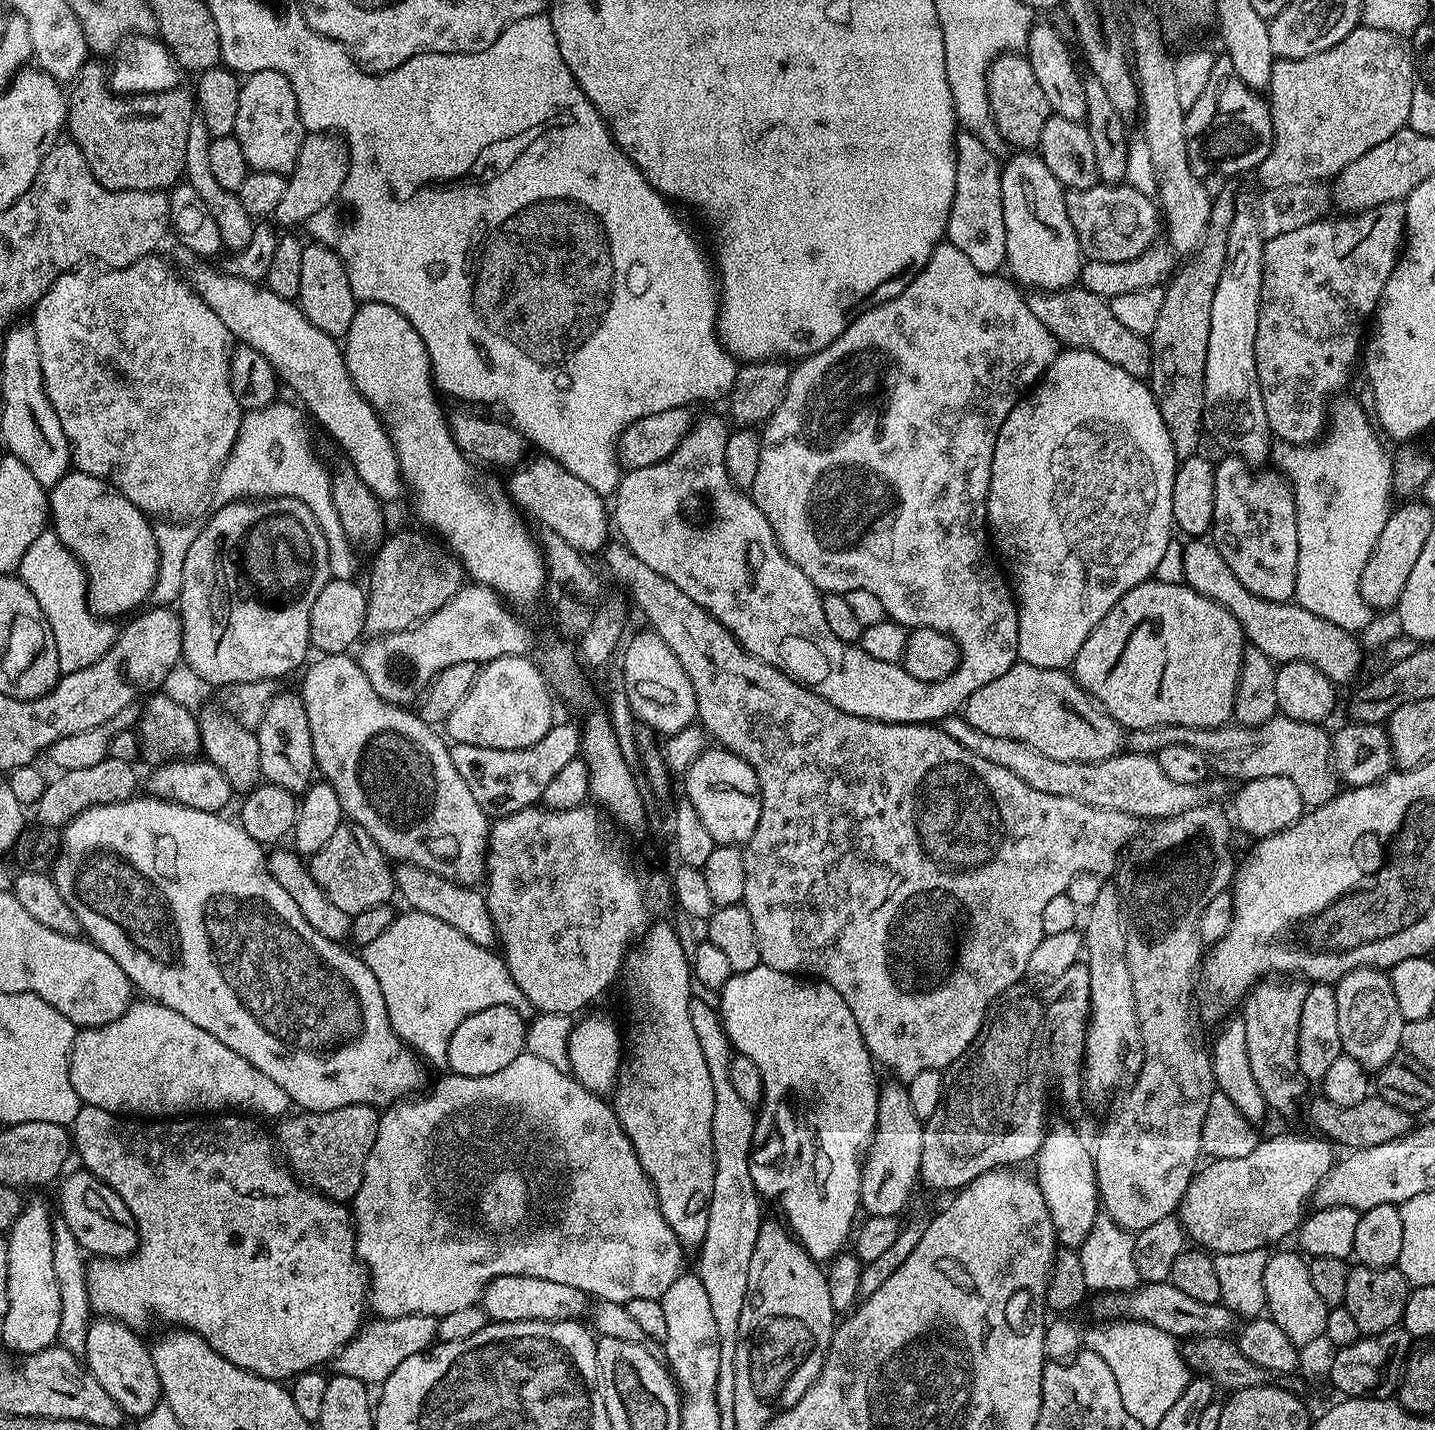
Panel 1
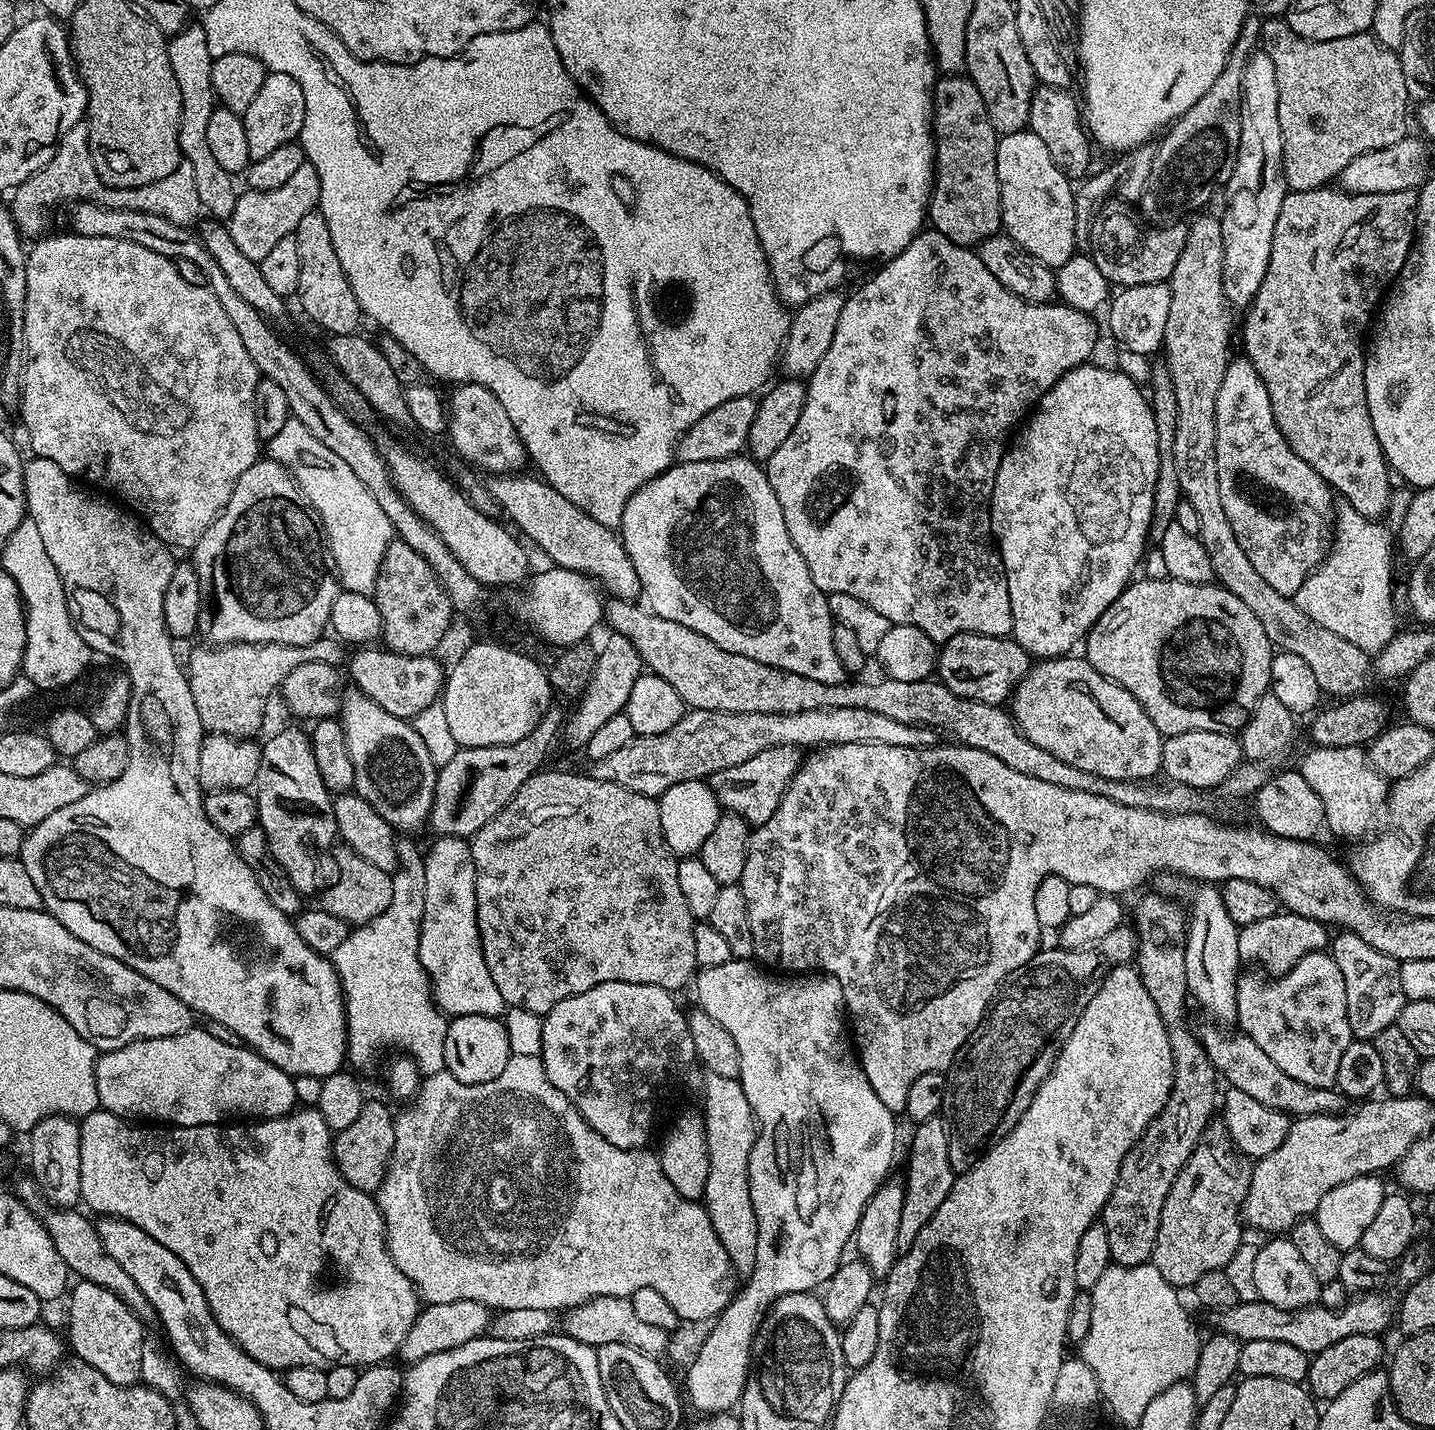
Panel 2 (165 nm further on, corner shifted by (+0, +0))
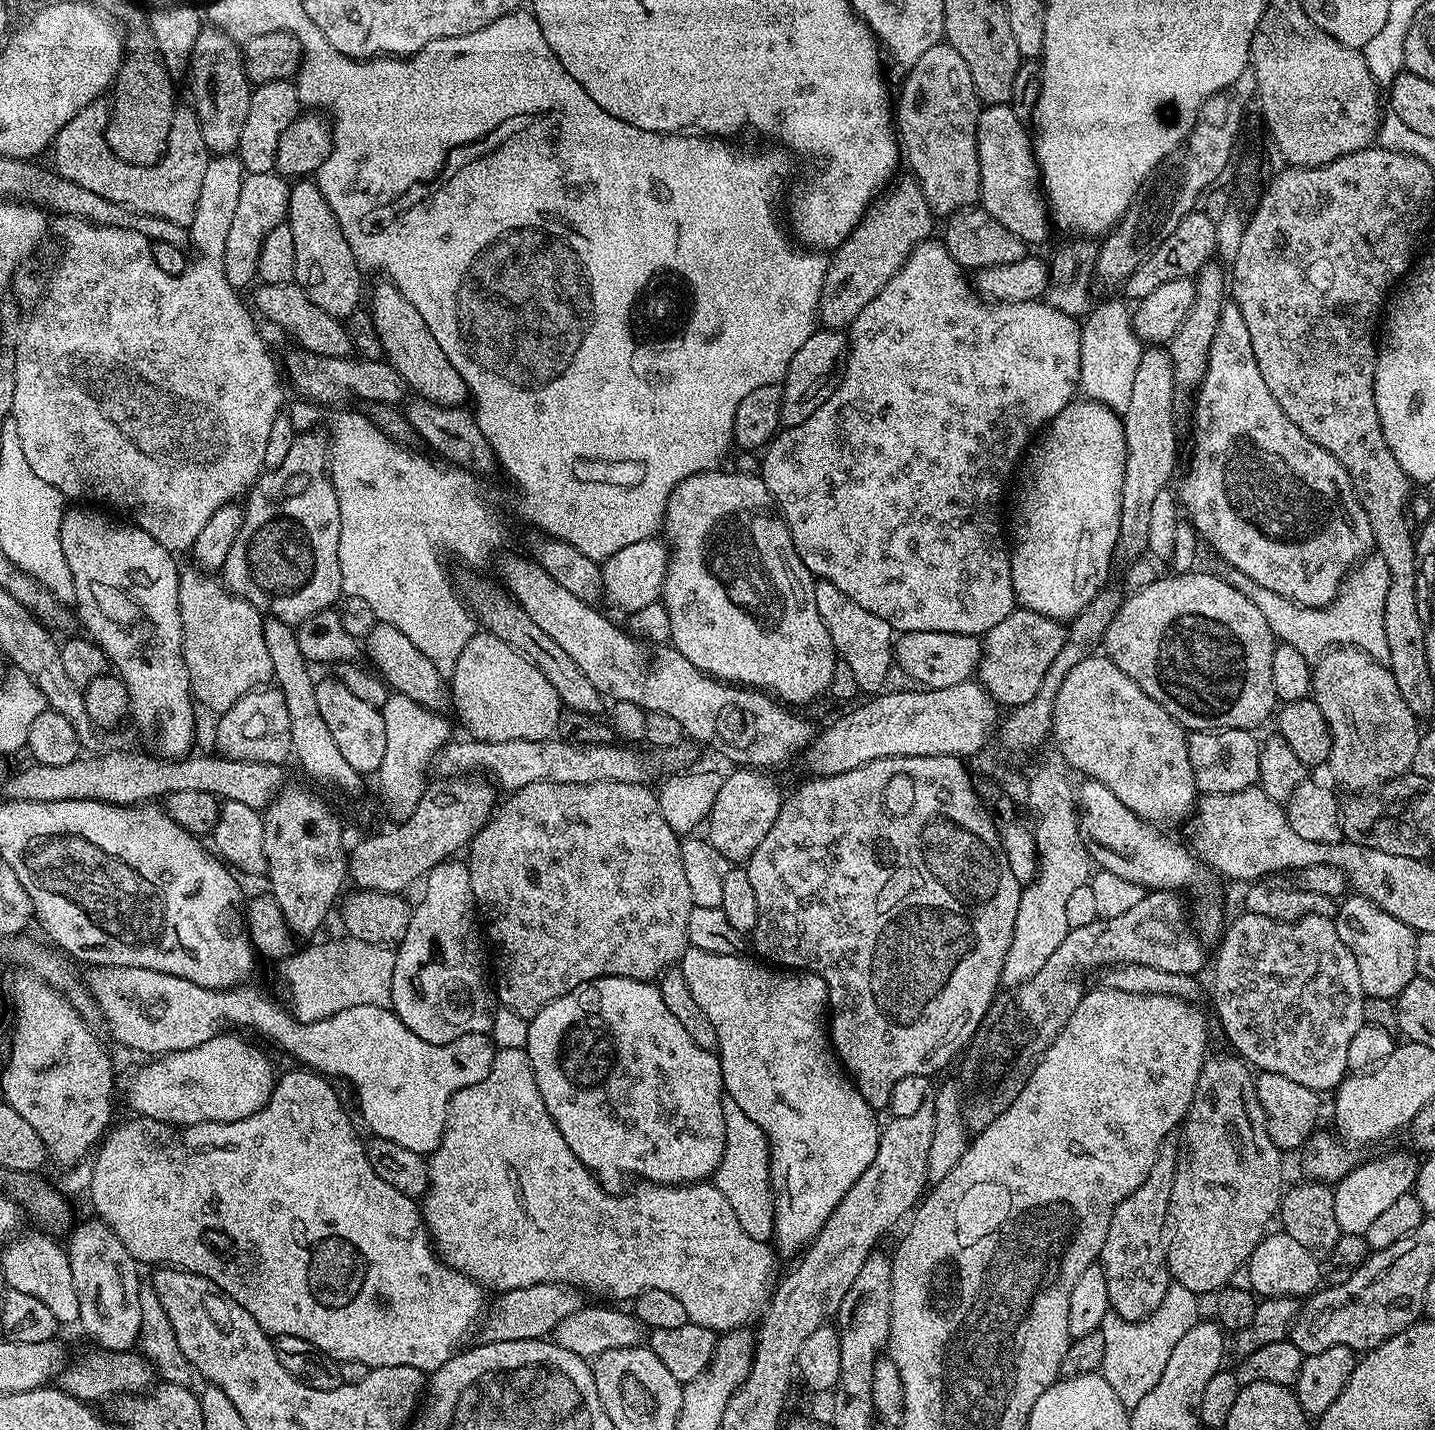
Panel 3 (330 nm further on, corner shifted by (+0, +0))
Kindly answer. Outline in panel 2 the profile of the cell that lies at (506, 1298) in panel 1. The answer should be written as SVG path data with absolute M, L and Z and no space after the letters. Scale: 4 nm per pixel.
M599 1296L567 1309L563 1316L563 1335L583 1344L590 1344L595 1349L600 1348L603 1344L621 1344L630 1346L647 1356L660 1358L668 1348L670 1334L666 1330L659 1329L658 1326L650 1326L639 1319L631 1299L627 1296Z

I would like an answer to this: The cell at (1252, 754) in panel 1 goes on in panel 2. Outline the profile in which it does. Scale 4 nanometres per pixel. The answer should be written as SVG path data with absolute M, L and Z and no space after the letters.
M1319 746L1313 747L1311 749L1313 752L1305 758L1301 764L1298 764L1298 771L1302 774L1302 778L1306 778L1306 783L1314 789L1314 794L1318 794L1318 798L1322 798L1322 806L1324 807L1324 822L1327 831L1332 831L1336 836L1360 836L1368 828L1368 819L1379 810L1380 807L1385 807L1386 801L1390 796L1390 781L1381 774L1377 768L1372 765L1368 760L1367 751L1364 748L1359 748L1358 746L1338 746L1337 748L1321 748Z

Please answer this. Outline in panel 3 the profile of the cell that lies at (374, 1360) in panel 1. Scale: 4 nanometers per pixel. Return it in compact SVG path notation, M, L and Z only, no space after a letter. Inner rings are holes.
M535 1284L518 1290L500 1292L497 1300L490 1304L492 1317L488 1325L480 1332L481 1341L514 1342L515 1340L543 1340L553 1329L570 1314L574 1314L581 1307L581 1293L575 1287L567 1284ZM577 1292L577 1293L576 1293Z

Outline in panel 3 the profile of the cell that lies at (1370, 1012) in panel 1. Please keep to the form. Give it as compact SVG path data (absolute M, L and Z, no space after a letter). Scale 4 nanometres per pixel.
M1348 894L1339 901L1334 917L1338 938L1354 954L1358 962L1358 978L1362 978L1362 990L1365 997L1386 998L1395 1001L1400 991L1417 979L1414 950L1417 933L1406 922L1386 914L1374 902L1359 894Z

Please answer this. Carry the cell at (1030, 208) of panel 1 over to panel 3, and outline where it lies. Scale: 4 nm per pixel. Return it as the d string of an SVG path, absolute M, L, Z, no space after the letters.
M1011 103L989 104L981 107L978 126L976 127L978 138L978 166L980 167L980 199L979 207L990 214L1010 234L1014 234L1025 245L1040 244L1048 236L1050 229L1050 209L1045 201L1042 185L1039 181L1040 169L1036 166L1036 153L1034 151L1034 140L1030 135L1030 128L1025 121L1014 114Z

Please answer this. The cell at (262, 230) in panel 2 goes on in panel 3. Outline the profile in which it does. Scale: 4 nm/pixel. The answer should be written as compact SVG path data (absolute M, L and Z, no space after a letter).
M275 171L245 175L242 190L238 190L238 206L234 218L226 222L226 254L224 255L224 276L230 286L244 290L251 280L257 279L258 254L262 254L262 242L274 226L285 223L290 202L290 184Z

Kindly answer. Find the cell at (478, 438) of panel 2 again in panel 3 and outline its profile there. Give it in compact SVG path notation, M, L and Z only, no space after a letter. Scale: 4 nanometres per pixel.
M381 279L381 284L372 288L372 306L370 313L378 338L381 339L383 355L388 363L402 374L405 384L417 397L441 404L444 408L454 408L463 405L469 399L468 387L463 378L454 370L448 353L434 338L430 326L426 326L422 314L414 310L411 302L406 302L402 290L394 286L391 280Z

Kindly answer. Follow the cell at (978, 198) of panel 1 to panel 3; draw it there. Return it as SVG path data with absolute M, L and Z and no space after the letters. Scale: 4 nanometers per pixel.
M946 42L935 44L926 50L925 54L922 54L921 58L918 58L918 62L911 65L908 77L904 80L904 85L900 88L900 104L898 100L898 139L900 147L902 149L903 159L906 164L912 167L911 175L914 177L917 184L919 184L922 190L926 202L930 206L933 217L947 218L953 216L955 212L963 212L971 209L973 205L980 199L980 167L978 166L978 138L976 137L976 127L978 126L978 118L980 117L981 102L976 97L976 91L974 90L974 78L970 78L970 68L966 65L966 62L962 59L962 54L958 50L954 50Z

